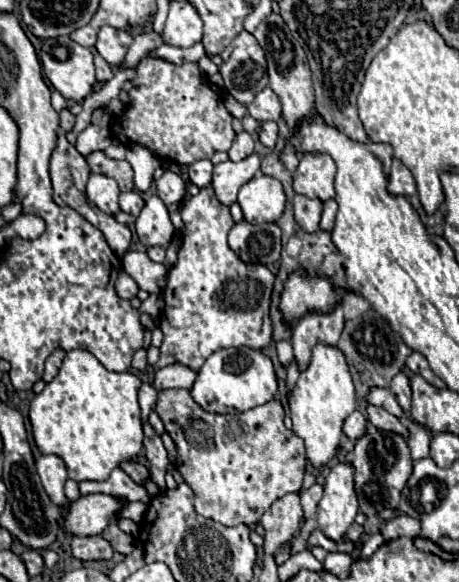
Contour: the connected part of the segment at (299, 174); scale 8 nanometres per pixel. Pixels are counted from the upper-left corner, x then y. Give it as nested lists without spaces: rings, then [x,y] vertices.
[[[304,155],[300,159],[300,165],[294,171],[294,191],[306,197],[316,197],[322,203],[334,199],[334,175],[336,175],[336,165],[332,157],[328,155]]]

